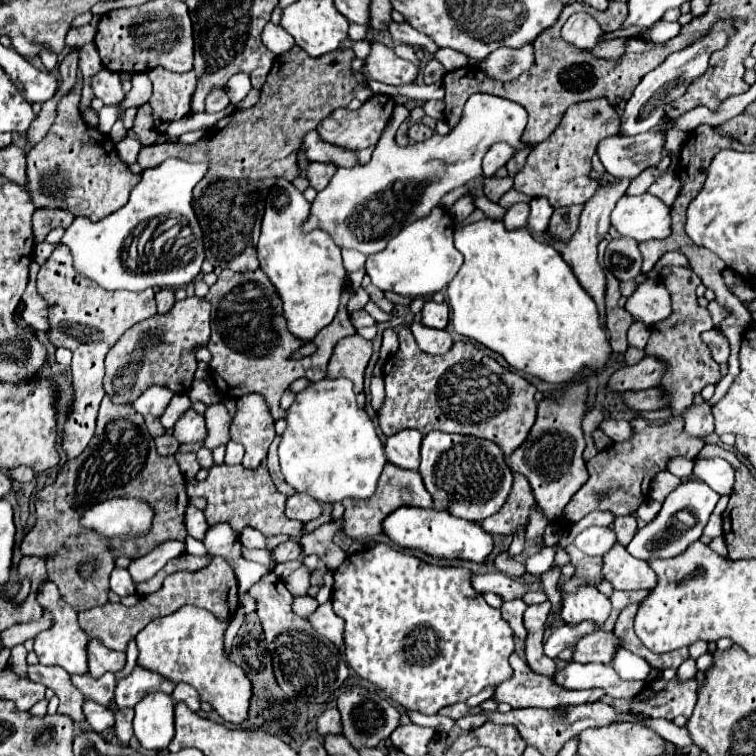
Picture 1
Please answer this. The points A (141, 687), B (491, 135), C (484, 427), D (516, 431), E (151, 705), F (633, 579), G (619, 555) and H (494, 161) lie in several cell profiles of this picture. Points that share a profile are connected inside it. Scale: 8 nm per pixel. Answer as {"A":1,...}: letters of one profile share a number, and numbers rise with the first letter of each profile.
{"A":1,"B":2,"C":3,"D":3,"E":4,"F":5,"G":5,"H":6}

